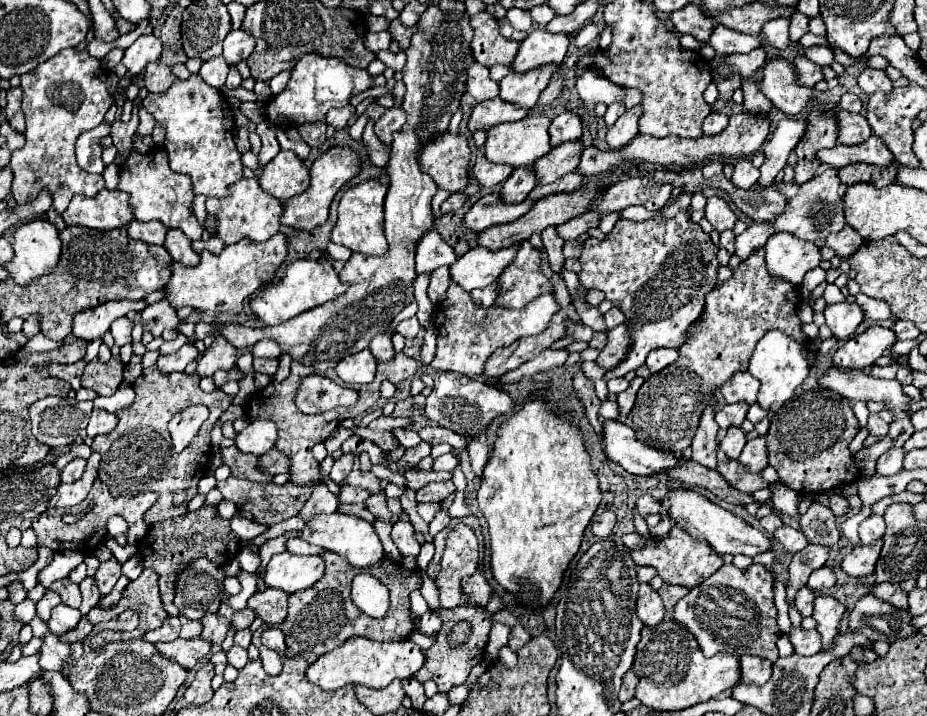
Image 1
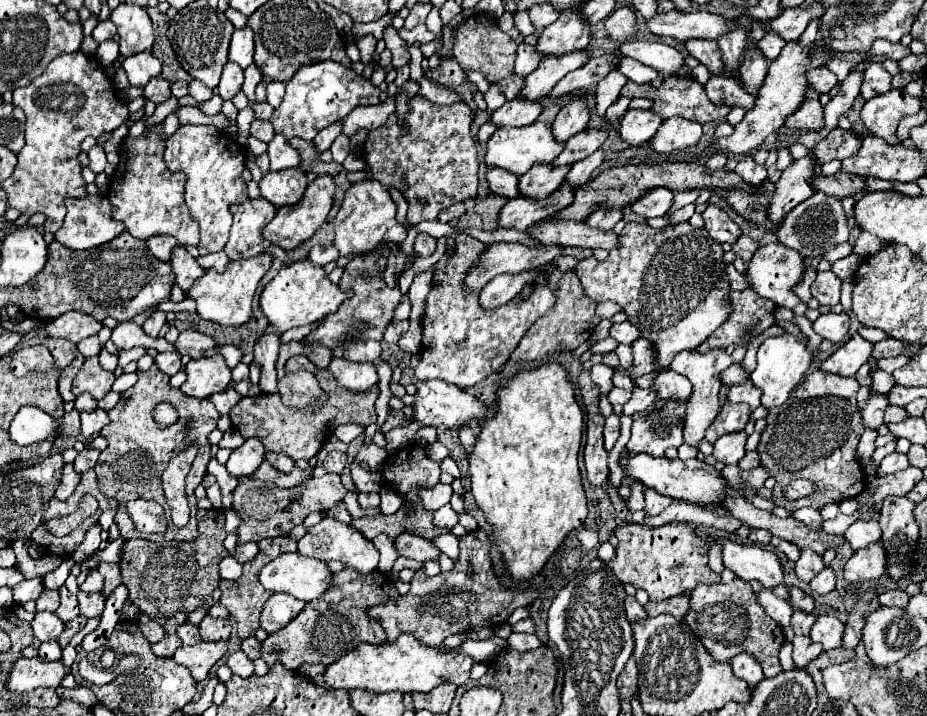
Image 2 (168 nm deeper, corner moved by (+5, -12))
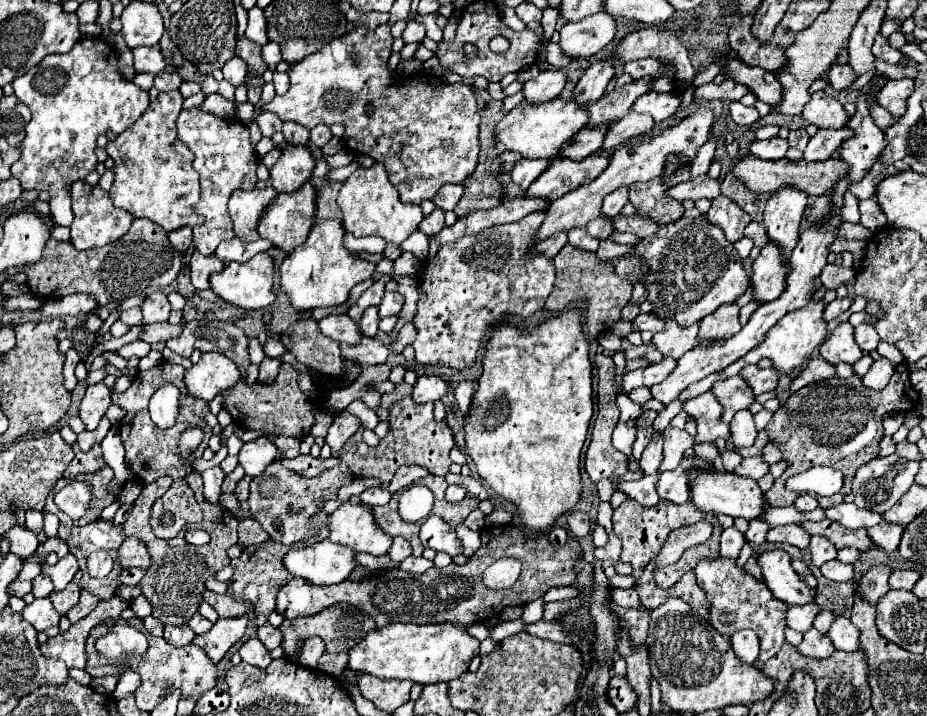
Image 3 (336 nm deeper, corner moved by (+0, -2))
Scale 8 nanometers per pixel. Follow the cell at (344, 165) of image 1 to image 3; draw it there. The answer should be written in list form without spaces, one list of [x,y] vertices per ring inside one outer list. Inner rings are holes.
[[[307,182],[293,194],[279,194],[263,212],[257,224],[257,232],[261,238],[269,238],[273,246],[281,248],[283,252],[293,252],[297,246],[305,244],[313,220],[315,220],[315,188],[311,182]]]

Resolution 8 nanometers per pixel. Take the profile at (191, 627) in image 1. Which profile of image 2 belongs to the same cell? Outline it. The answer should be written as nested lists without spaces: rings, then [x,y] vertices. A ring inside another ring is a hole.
[[[184,622],[182,626],[178,626],[176,634],[180,636],[180,640],[182,640],[184,646],[190,646],[190,644],[198,644],[198,642],[202,642],[198,628],[192,626],[192,624],[188,624],[188,622]]]

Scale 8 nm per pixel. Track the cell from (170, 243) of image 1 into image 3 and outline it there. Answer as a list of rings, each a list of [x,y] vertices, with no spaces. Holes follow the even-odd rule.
[[[195,250],[191,254],[189,268],[191,268],[191,282],[193,282],[193,286],[197,290],[207,290],[207,288],[211,288],[209,286],[209,276],[213,272],[221,272],[225,268],[225,264],[217,256],[203,256],[203,254],[199,254]]]

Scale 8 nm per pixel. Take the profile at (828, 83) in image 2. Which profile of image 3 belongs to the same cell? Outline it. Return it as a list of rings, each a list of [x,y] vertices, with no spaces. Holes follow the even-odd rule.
[[[843,66],[843,68],[831,68],[829,82],[831,82],[831,86],[833,86],[835,90],[849,88],[855,80],[857,80],[857,74],[855,74],[849,66]]]

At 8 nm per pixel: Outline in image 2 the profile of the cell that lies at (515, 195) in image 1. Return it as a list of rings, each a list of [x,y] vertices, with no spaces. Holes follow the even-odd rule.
[[[550,164],[532,166],[524,176],[520,176],[520,184],[518,184],[520,196],[530,198],[532,202],[544,200],[548,194],[560,188],[568,170],[570,166],[560,166],[560,168],[552,168]]]

